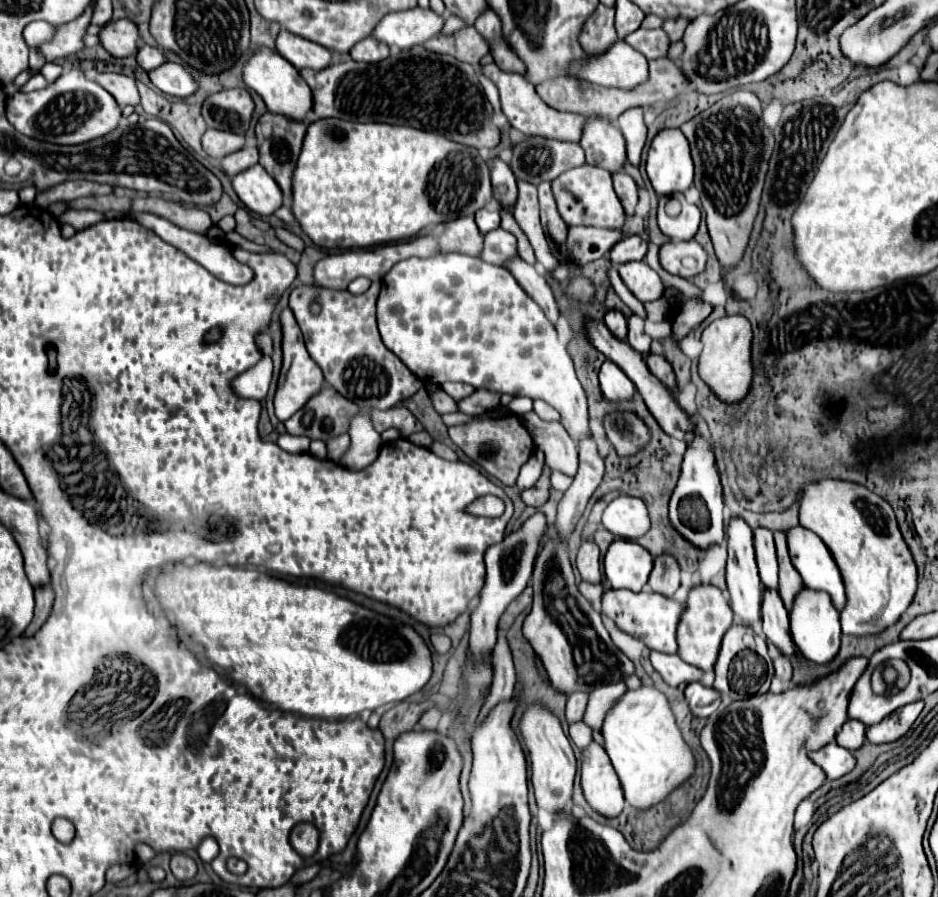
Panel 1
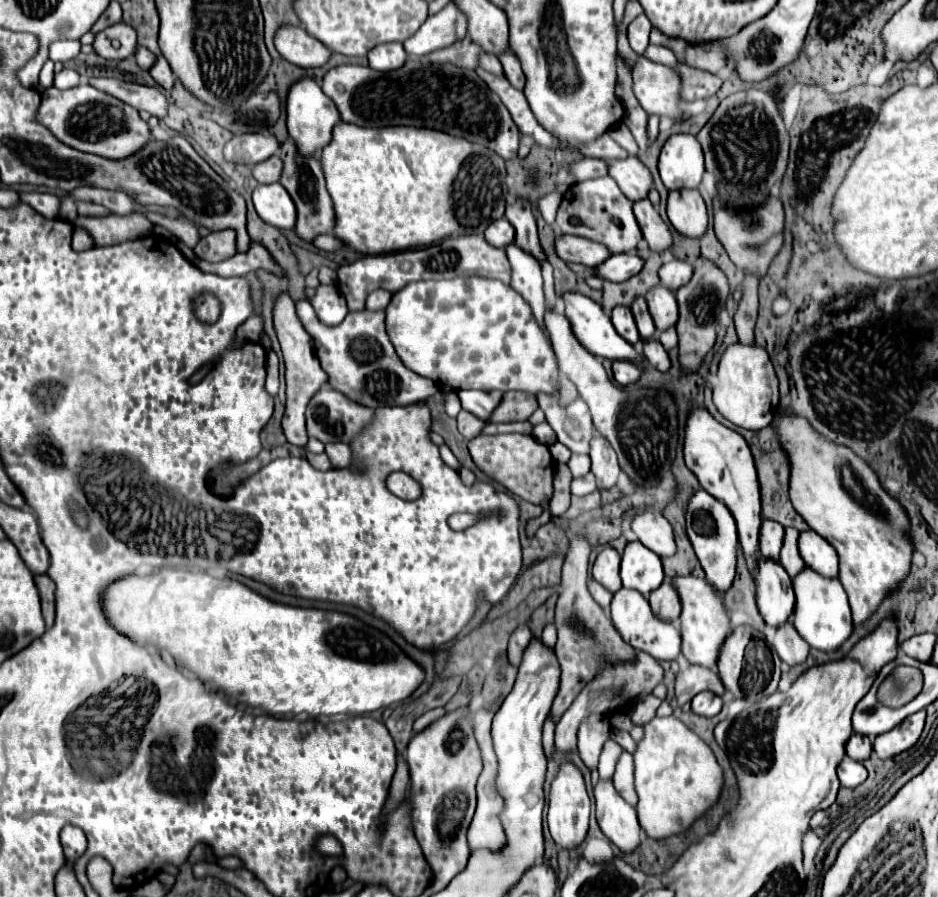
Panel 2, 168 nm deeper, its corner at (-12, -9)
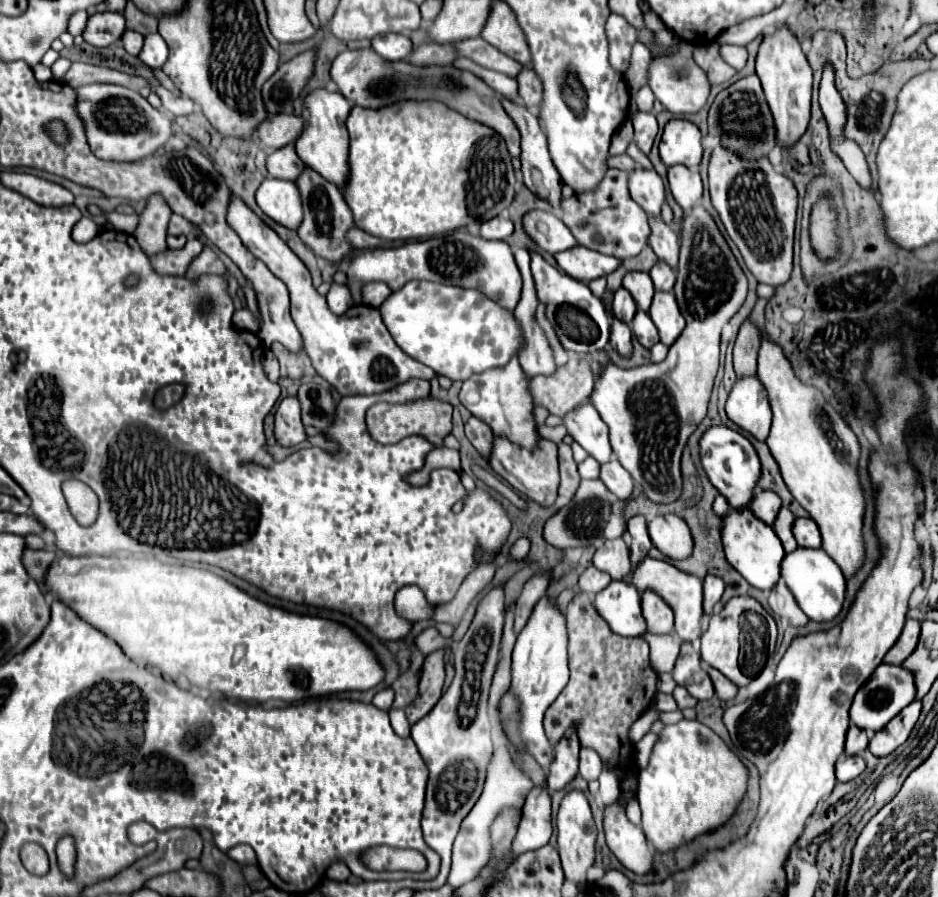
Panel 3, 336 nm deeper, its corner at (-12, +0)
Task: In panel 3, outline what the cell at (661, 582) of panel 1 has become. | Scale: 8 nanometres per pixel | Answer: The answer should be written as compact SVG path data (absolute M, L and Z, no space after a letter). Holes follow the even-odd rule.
M644 591L642 611L644 611L644 621L648 623L648 633L666 635L674 631L672 609L654 591Z

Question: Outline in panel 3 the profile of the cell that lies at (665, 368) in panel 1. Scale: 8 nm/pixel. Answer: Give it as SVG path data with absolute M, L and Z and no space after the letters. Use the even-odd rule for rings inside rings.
M636 311L634 319L632 319L632 331L636 335L636 339L640 341L640 345L644 345L646 349L650 349L652 345L658 343L658 329L654 327L650 315L646 311Z

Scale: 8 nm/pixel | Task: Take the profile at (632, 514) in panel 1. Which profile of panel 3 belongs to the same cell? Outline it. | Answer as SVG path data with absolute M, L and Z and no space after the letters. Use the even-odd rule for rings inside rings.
M658 515L648 521L652 543L668 559L686 559L692 555L692 533L690 527L678 515Z

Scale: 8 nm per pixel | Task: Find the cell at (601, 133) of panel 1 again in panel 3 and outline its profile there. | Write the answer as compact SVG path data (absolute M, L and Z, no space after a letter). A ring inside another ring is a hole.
M636 167L630 173L630 195L648 215L660 217L662 205L666 203L666 191L656 171L646 171L642 167Z

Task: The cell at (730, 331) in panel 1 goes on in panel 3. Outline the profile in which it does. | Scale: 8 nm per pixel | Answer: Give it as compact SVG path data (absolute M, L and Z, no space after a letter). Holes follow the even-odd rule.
M756 375L736 379L728 395L726 413L728 419L736 423L740 429L748 431L758 441L766 441L770 431L772 411L770 411L766 391Z

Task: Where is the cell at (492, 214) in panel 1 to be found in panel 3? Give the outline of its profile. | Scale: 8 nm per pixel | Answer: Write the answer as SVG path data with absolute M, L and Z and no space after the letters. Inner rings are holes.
M494 217L480 225L480 237L484 239L506 239L508 235L512 235L512 231L514 231L512 221L502 217Z

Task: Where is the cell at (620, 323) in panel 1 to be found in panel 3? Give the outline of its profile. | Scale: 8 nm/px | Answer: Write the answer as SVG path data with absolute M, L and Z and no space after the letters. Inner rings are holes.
M620 287L616 293L614 293L614 301L612 301L612 311L614 315L624 321L624 323L632 323L632 317L636 315L636 303L632 299L632 295L628 291L624 291L624 287Z

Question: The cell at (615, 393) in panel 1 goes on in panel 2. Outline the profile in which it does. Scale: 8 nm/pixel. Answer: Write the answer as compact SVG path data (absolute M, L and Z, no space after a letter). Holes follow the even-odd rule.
M616 360L612 362L612 372L614 372L614 380L620 384L620 386L630 386L630 384L636 384L640 380L640 368L630 364L630 362L622 362L622 360Z

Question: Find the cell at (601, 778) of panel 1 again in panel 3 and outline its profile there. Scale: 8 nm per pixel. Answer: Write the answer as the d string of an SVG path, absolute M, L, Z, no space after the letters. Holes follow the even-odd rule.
M618 803L606 809L604 833L610 851L626 869L636 875L646 875L652 871L654 855L650 853L644 831L628 821L624 809Z

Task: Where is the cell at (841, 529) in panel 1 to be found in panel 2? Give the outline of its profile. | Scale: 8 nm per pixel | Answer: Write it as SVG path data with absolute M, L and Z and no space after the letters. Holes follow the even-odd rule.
M786 416L778 418L776 432L780 436L780 442L784 448L788 448L790 460L792 460L792 472L790 472L790 500L796 508L796 512L806 520L806 524L820 534L824 540L828 540L840 558L840 576L852 608L854 626L864 624L880 604L896 592L906 578L910 576L912 568L912 554L914 544L910 540L910 520L906 510L898 500L894 500L878 482L878 476L868 468L868 464L858 458L850 448L838 446L828 442L824 436L820 436L804 418L798 416Z

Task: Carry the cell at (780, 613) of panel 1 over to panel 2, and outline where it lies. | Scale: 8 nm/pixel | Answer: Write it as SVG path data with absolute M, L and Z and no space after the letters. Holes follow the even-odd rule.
M760 560L754 572L758 608L764 614L768 626L780 628L790 620L796 606L792 580L784 568L772 560Z

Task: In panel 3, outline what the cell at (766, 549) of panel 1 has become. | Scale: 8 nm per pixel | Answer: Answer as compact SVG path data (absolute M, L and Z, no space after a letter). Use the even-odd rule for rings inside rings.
M756 491L750 503L750 509L754 511L754 515L768 525L774 523L780 507L782 507L782 501L774 491Z

